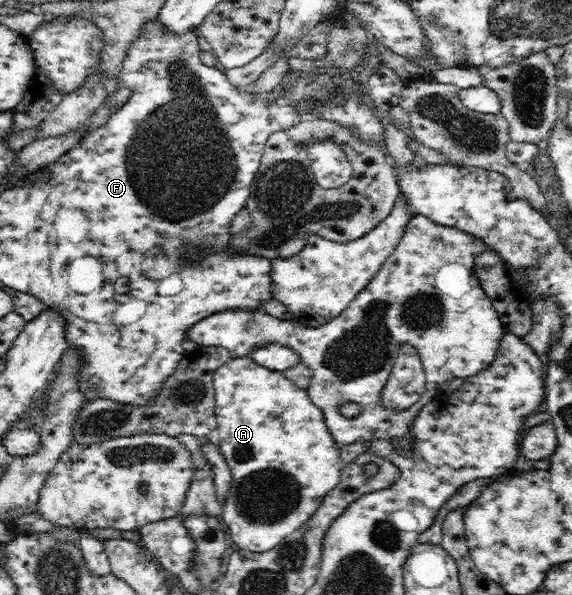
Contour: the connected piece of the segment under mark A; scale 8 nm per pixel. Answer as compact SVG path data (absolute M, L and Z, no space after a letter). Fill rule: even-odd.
M248 356L230 358L215 371L213 386L215 389L215 415L217 416L217 429L214 437L232 474L232 487L224 499L224 505L221 505L222 521L230 528L234 545L238 546L240 550L255 553L272 550L279 546L287 535L303 527L304 523L307 523L316 514L324 497L340 482L340 475L346 463L340 457L338 443L334 441L324 423L323 410L312 403L307 389L296 386L292 380L282 376L282 372L262 367Z

